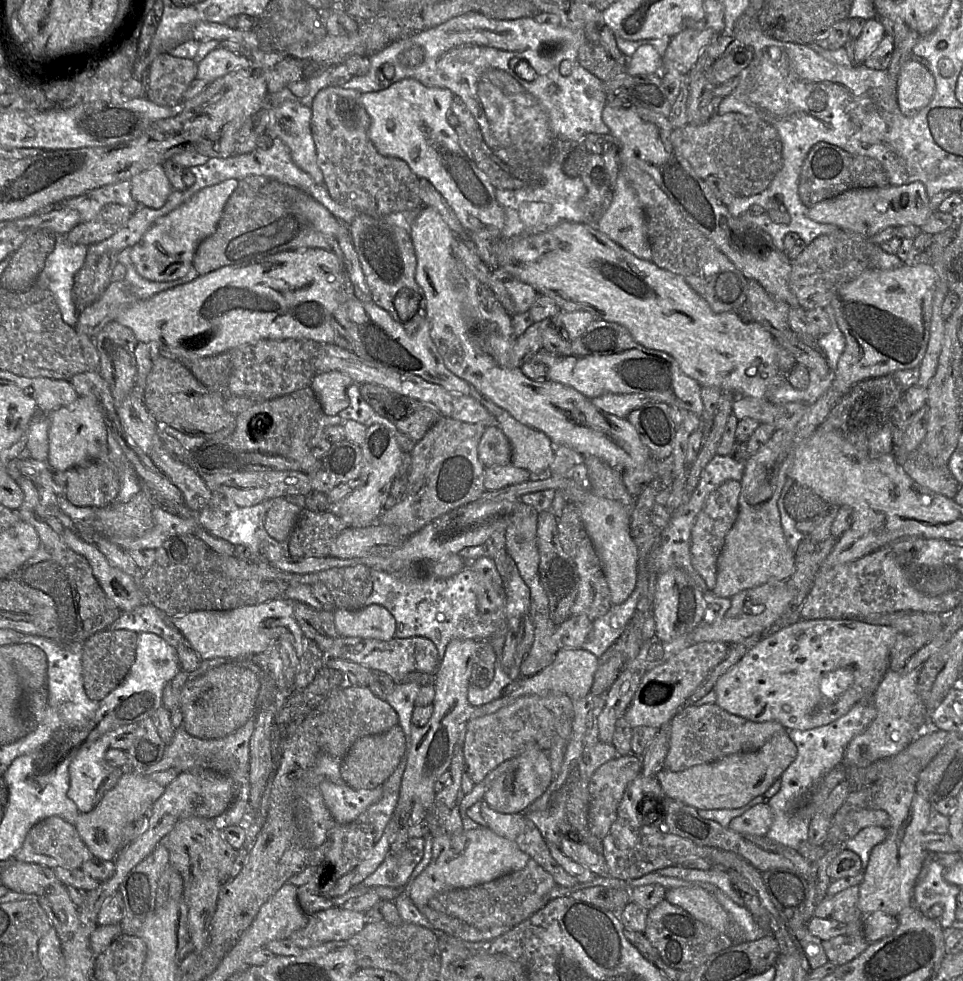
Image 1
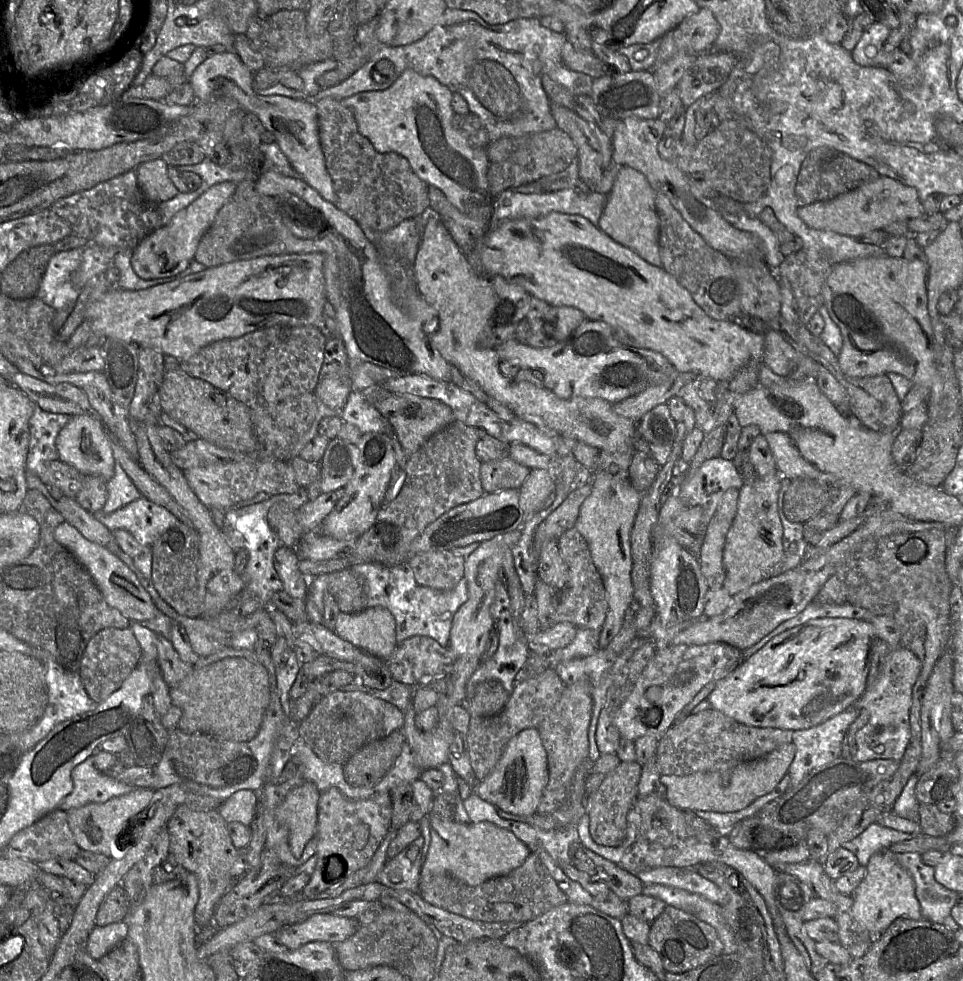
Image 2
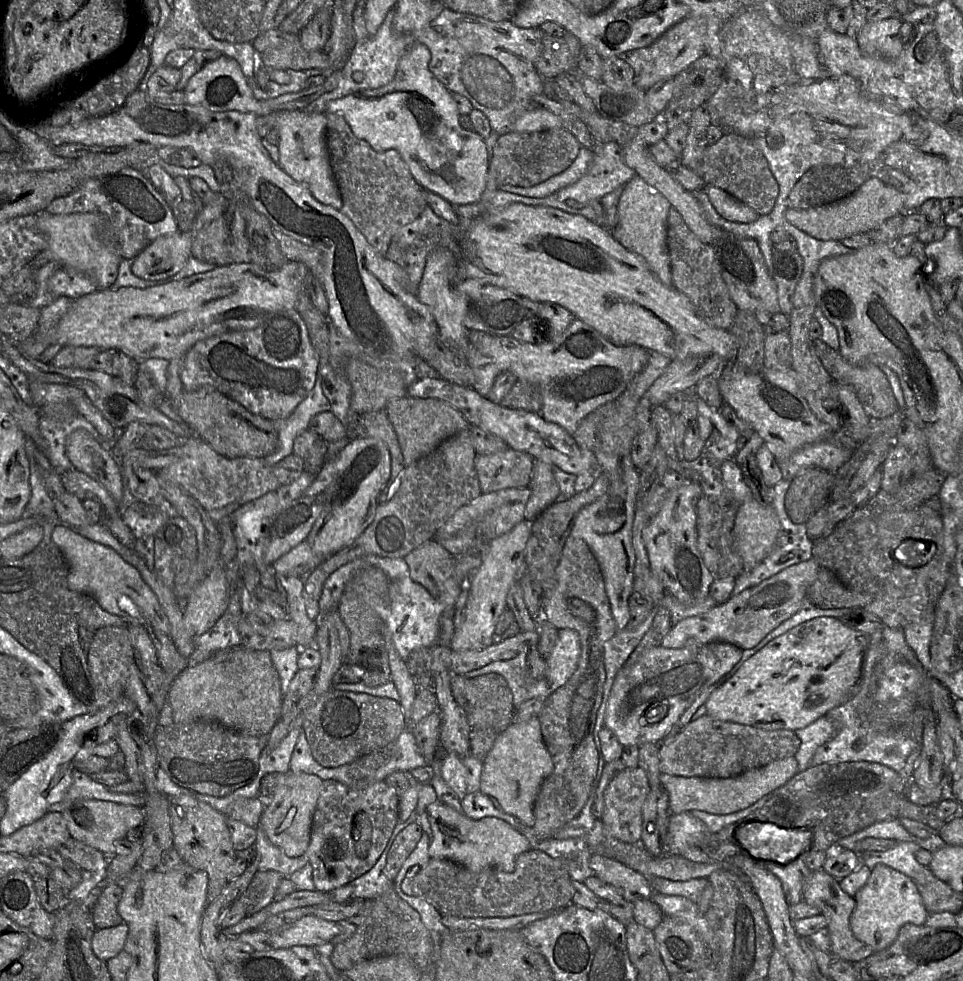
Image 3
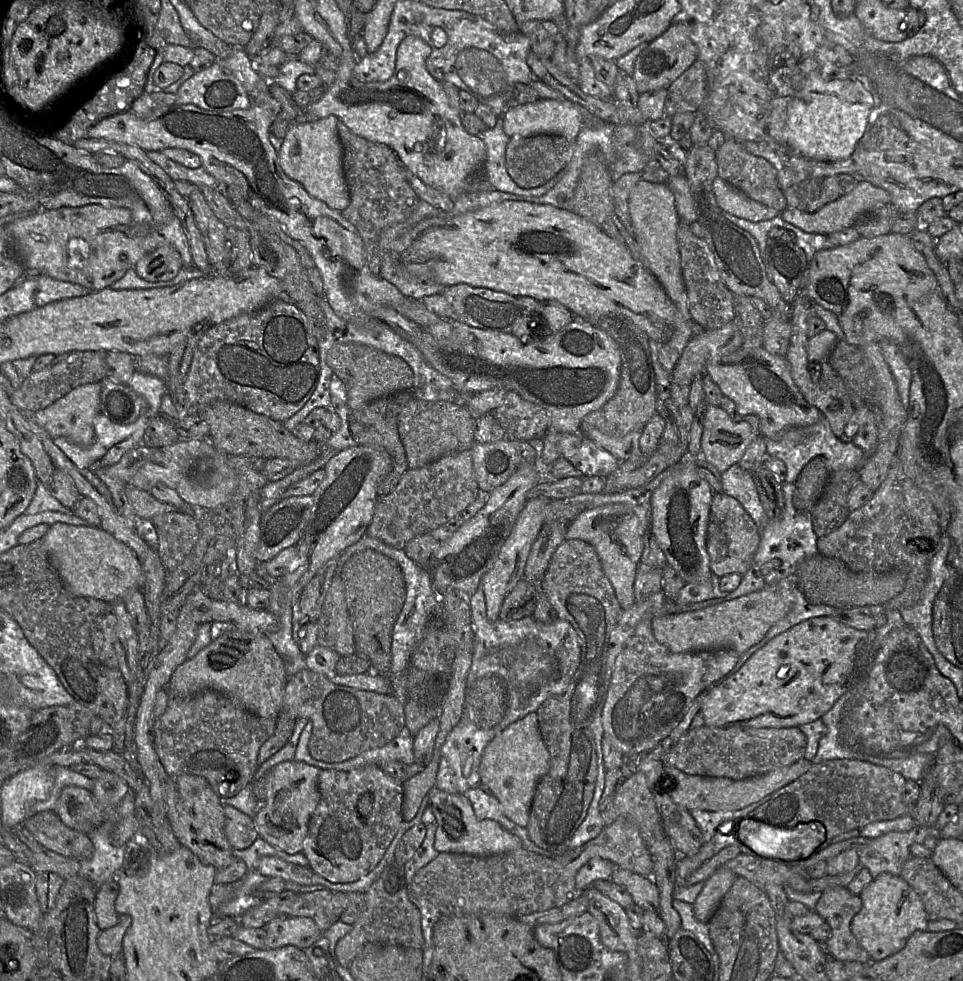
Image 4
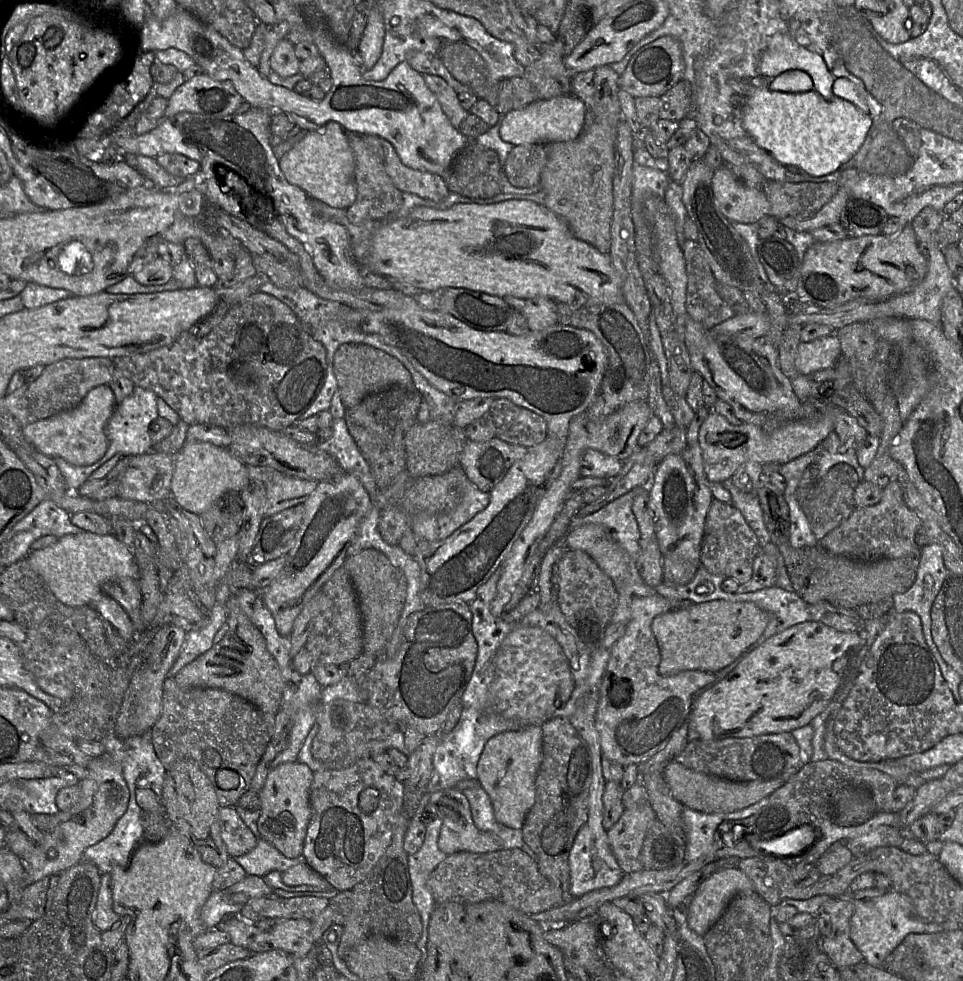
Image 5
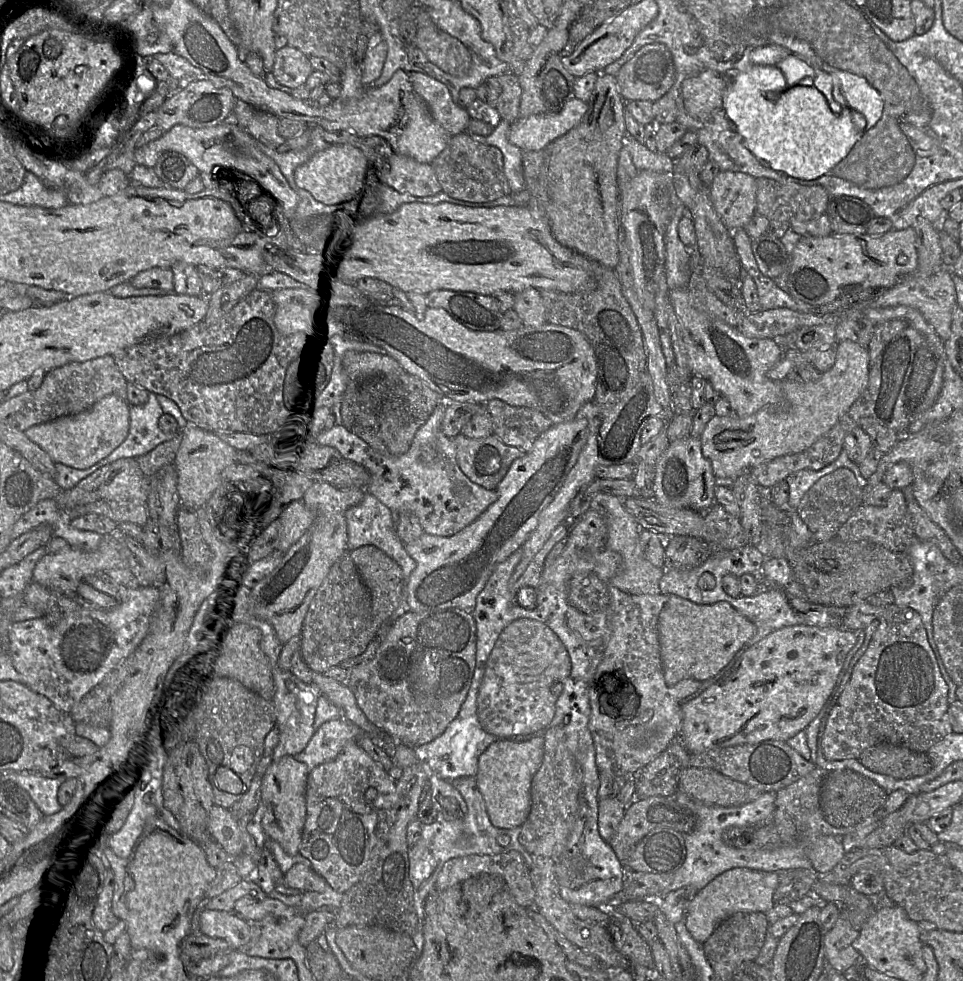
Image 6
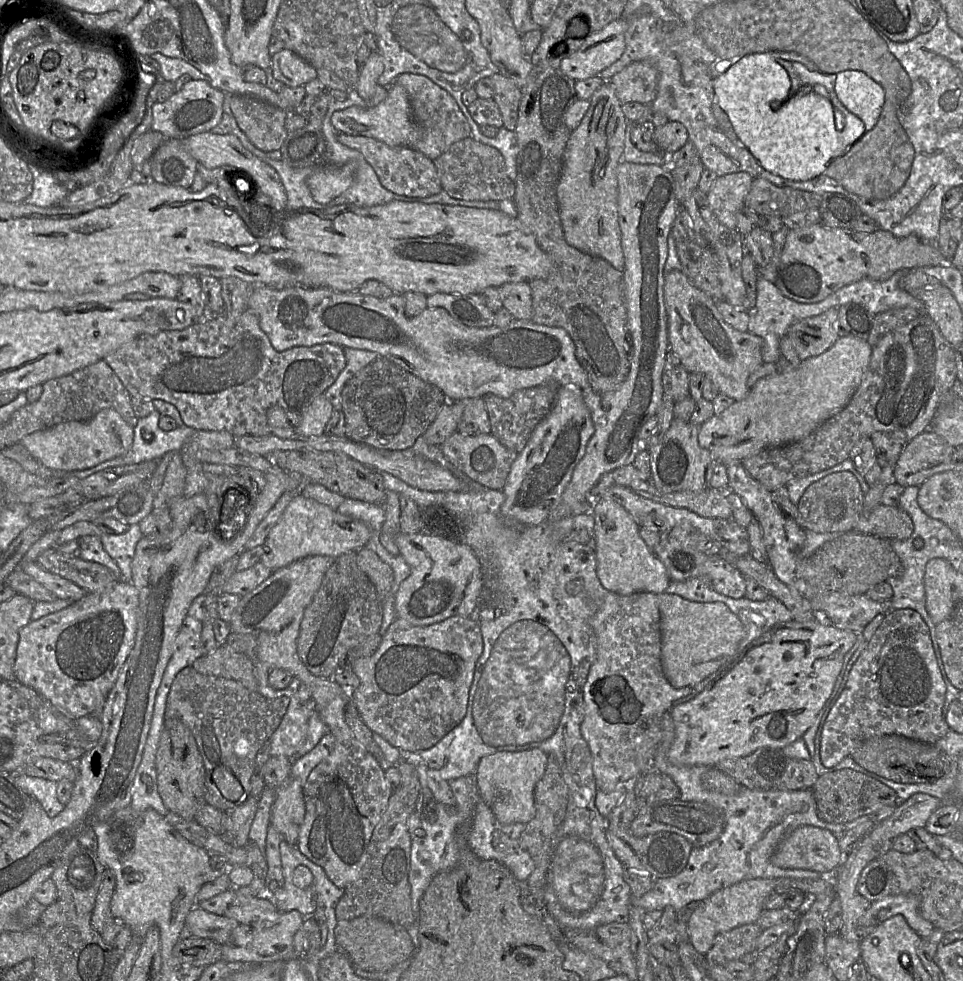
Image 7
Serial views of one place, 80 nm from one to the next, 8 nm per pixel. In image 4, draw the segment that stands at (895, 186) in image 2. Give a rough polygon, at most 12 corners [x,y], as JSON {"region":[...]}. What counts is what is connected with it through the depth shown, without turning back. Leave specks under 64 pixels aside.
{"region":[[860,181],[813,213],[786,208],[784,221],[828,236],[863,212],[890,204],[886,190]]}

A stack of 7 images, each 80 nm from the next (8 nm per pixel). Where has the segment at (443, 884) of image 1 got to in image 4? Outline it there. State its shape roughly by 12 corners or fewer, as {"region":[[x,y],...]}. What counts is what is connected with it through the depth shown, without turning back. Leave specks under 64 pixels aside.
{"region":[[429,792],[438,853],[489,856],[522,848],[463,794]]}

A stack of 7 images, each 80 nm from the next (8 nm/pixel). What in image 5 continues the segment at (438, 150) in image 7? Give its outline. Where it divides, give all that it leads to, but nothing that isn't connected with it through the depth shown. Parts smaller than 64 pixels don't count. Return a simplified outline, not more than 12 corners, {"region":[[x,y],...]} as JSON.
{"region":[[422,75],[451,124],[459,129],[470,112],[443,78]]}

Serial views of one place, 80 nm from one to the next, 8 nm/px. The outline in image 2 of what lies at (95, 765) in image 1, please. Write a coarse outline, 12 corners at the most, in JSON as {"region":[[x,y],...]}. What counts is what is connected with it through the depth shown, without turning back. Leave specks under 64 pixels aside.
{"region":[[94,765],[73,769],[73,790],[58,809],[103,803],[137,788]]}

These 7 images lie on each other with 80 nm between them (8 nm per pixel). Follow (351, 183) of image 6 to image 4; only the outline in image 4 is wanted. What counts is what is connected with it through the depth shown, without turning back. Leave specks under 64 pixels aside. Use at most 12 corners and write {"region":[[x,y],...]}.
{"region":[[338,122],[291,124],[281,169],[340,212],[350,193]]}

